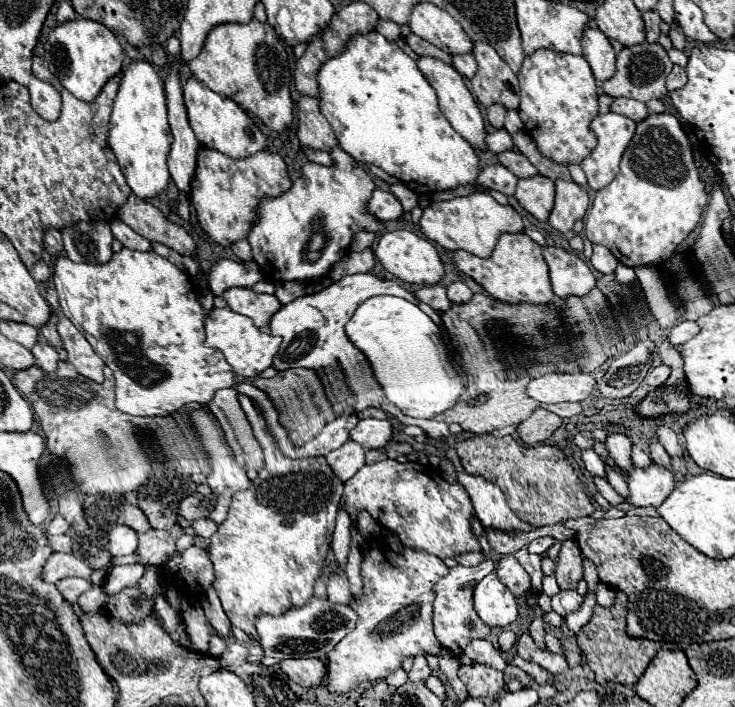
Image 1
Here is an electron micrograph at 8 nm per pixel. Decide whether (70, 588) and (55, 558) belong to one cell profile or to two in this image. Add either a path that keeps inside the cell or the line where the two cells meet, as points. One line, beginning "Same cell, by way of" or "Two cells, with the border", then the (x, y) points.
Two cells, with the border (56, 584), (58, 581), (61, 581), (66, 577), (79, 577), (89, 580)

